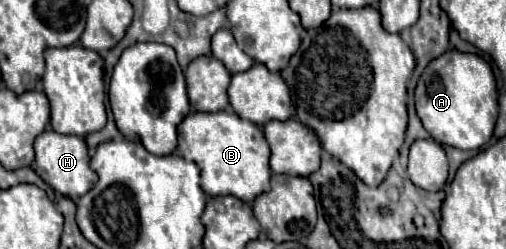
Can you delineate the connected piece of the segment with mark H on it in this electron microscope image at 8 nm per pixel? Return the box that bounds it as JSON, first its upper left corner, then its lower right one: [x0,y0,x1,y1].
[32,131,96,199]

